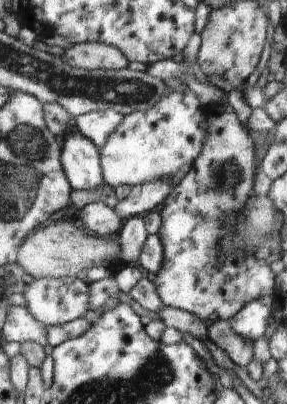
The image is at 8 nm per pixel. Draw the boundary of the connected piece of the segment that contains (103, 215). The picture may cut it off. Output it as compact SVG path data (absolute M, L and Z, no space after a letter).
M103 202L87 204L79 214L85 229L102 238L117 235L124 223L117 212Z

